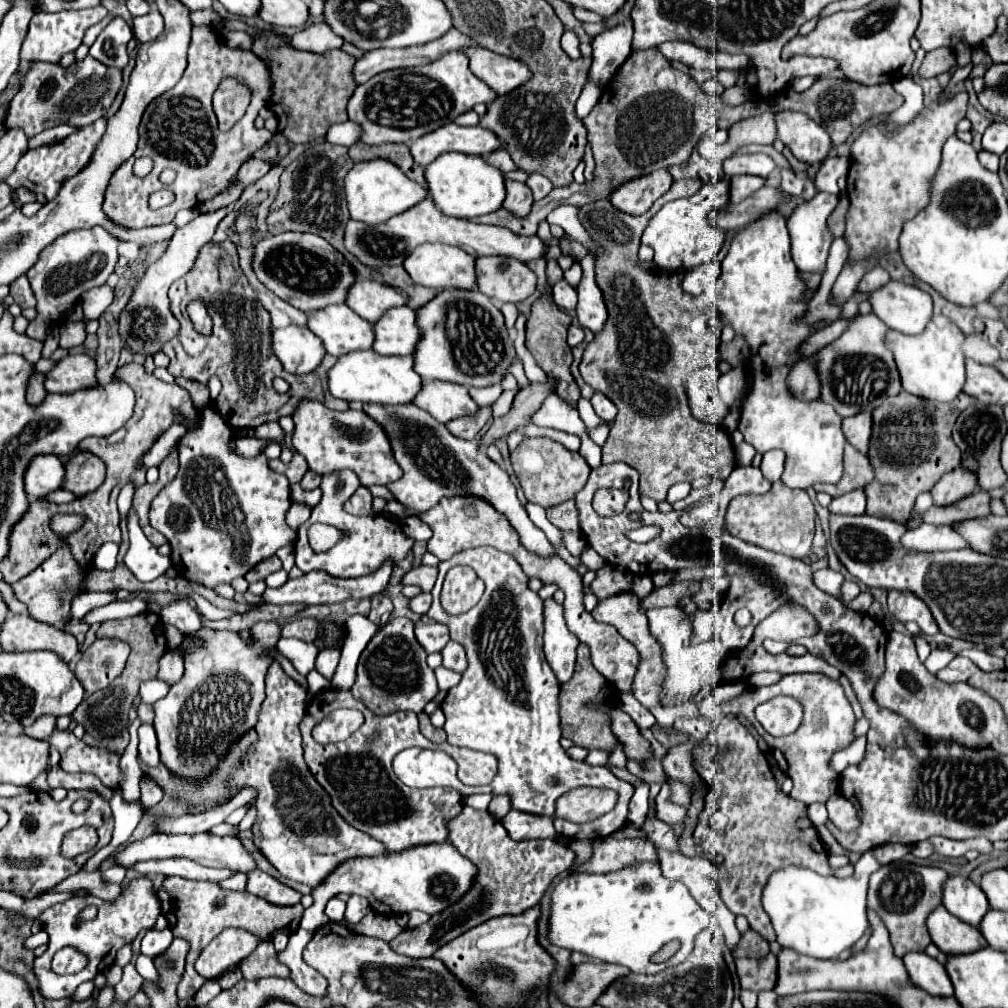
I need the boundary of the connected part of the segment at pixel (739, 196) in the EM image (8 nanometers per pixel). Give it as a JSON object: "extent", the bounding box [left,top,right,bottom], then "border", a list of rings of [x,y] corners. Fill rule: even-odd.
{"extent":[730,176,766,204],"border":[[[734,176],[730,182],[730,200],[738,204],[746,200],[750,194],[754,194],[758,188],[762,188],[764,184],[766,180],[760,176]]]}

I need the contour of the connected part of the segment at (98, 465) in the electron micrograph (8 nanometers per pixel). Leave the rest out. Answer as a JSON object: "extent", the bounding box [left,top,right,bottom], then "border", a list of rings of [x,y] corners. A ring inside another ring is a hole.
{"extent":[64,452,106,496],"border":[[[80,452],[66,462],[64,488],[74,492],[76,496],[94,492],[98,486],[102,486],[104,478],[106,478],[106,464],[96,454]]]}

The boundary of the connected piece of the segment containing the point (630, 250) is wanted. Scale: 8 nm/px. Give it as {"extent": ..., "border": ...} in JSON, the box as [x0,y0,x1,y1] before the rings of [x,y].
{"extent":[580,178,734,502],"border":[[[688,178],[678,180],[672,184],[672,188],[658,198],[658,202],[642,216],[630,216],[626,212],[620,212],[610,204],[610,200],[598,200],[592,204],[586,204],[580,208],[580,222],[590,232],[590,236],[600,242],[606,252],[598,254],[598,274],[596,282],[604,292],[604,300],[608,306],[608,320],[602,330],[584,350],[582,362],[580,362],[580,374],[586,384],[590,384],[596,392],[602,392],[608,396],[616,408],[618,416],[612,422],[610,434],[606,444],[602,446],[602,462],[614,464],[624,462],[632,466],[640,474],[640,494],[654,498],[656,502],[666,500],[666,492],[676,482],[692,482],[700,476],[720,476],[722,480],[732,472],[734,468],[734,446],[728,436],[728,432],[720,426],[698,422],[690,408],[688,398],[684,392],[684,382],[688,374],[692,372],[694,354],[696,354],[696,336],[692,334],[694,314],[702,314],[702,310],[694,310],[694,298],[684,294],[680,288],[682,272],[674,272],[668,276],[656,272],[644,272],[634,266],[634,258],[638,254],[640,236],[648,224],[648,220],[656,214],[656,210],[676,198],[692,196],[702,188],[700,178]]]}

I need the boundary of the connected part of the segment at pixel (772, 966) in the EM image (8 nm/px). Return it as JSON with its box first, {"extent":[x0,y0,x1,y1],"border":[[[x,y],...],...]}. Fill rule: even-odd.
{"extent":[736,952,778,992],"border":[[[772,952],[760,960],[738,958],[736,970],[744,990],[752,990],[752,992],[774,990],[778,982],[778,966],[776,966],[776,956]]]}

